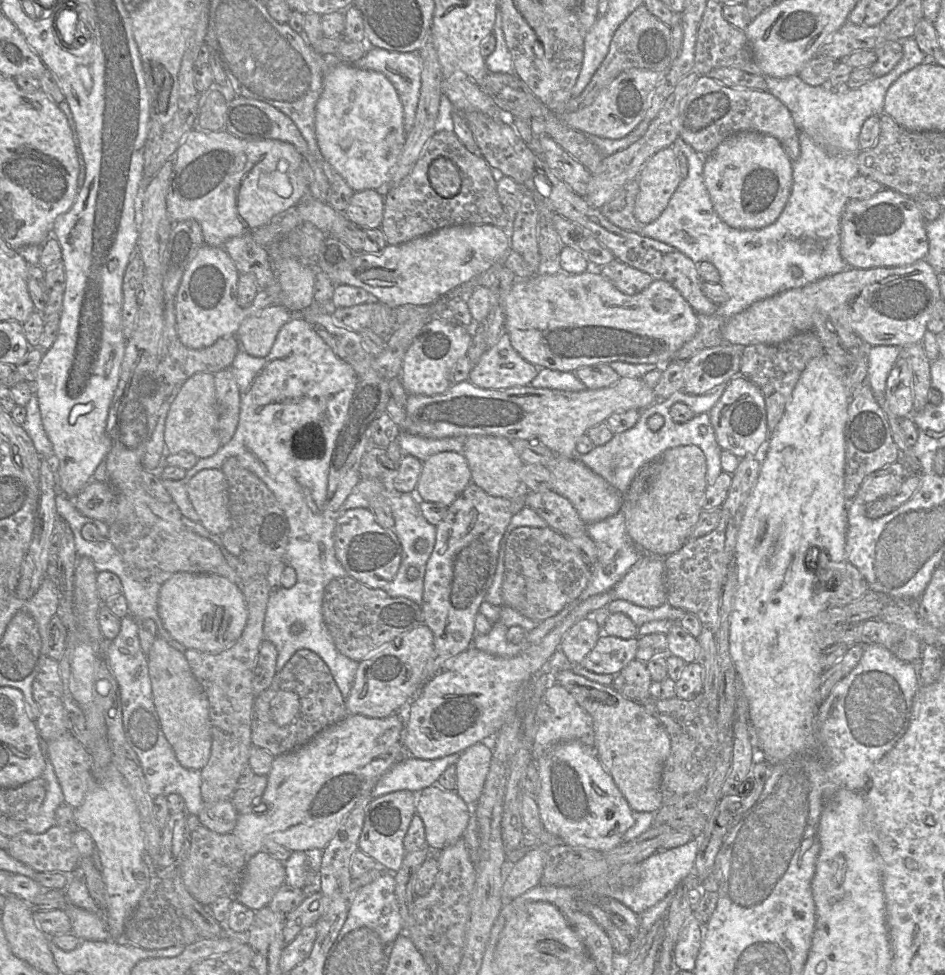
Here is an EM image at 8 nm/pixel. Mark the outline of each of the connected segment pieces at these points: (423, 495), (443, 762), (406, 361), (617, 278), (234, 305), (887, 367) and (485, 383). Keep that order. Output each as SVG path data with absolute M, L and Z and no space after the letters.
M440 452L422 462L414 494L419 500L451 505L472 482L462 453Z
M454 753L436 759L418 759L409 755L380 778L371 791L372 797L401 790L419 792L435 784L441 774L457 762L460 754Z
M431 319L407 349L402 363L401 383L409 395L434 396L442 394L454 383L451 372L456 362L467 355L471 343L470 330L456 323Z
M616 258L602 266L601 274L627 295L643 291L654 280L649 274L630 267Z
M202 246L186 268L175 296L177 332L180 341L188 348L203 349L213 345L225 336L236 336L242 322L256 315L263 308L279 303L280 287L275 284L269 288L259 289L251 305L242 307L238 303L238 277L232 259L223 247Z
M872 346L867 351L867 384L883 411L887 378L899 358L900 350L896 346Z
M505 332L497 344L481 355L468 381L479 388L506 389L529 386L537 374L538 368L515 351Z

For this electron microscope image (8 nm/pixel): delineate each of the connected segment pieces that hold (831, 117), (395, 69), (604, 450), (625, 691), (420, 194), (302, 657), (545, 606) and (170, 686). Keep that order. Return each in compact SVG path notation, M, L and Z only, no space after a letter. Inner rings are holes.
M912 37L902 41L902 48L902 58L891 71L881 77L873 77L861 87L849 89L844 93L838 93L830 87L810 86L798 75L784 78L765 76L766 91L786 106L801 133L824 146L829 152L857 155L861 151L859 134L865 120L870 116L884 113L884 99L888 88L903 73L922 64L925 59L926 55Z
M369 48L354 66L385 75L398 93L406 132L413 126L421 89L421 60L418 52L391 52Z
M721 384L705 394L691 395L683 391L674 392L663 400L657 400L654 404L640 411L636 424L627 431L614 434L612 439L602 446L595 446L589 453L576 455L578 459L590 468L593 472L605 479L620 494L625 494L632 480L639 470L646 464L659 458L665 451L677 446L696 445L704 453L706 459L706 482L708 485L714 484L719 474L722 472L719 447L714 429L710 423L708 413L694 415L685 423L676 423L672 419L664 418L662 427L657 431L652 431L648 426L650 416L659 414L663 416L667 409L677 402L701 403L710 397L719 397L723 393L727 384Z
M635 658L617 675L612 688L625 698L641 703L650 697L649 688L653 680L646 663Z
M438 130L425 144L411 172L398 184L378 190L384 197L384 212L380 229L384 234L387 245L402 244L449 226L488 224L508 231L508 219L496 190L496 180L499 176L503 175L495 173L481 155L477 156L469 152L456 137L453 130ZM438 158L449 159L459 171L461 187L459 192L451 198L443 198L438 195L429 181L429 167Z
M309 649L296 651L285 666L274 676L272 685L254 699L251 741L255 747L282 755L307 744L326 728L341 722L349 715L346 699L342 696L329 667ZM280 690L293 691L299 696L300 710L288 725L279 726L271 718L270 703Z
M517 527L508 536L504 553L503 605L538 623L555 616L577 599L590 578L588 566L568 543L550 527Z
M156 637L146 657L154 704L164 735L183 767L201 770L208 763L212 745L207 696L184 655L163 638Z

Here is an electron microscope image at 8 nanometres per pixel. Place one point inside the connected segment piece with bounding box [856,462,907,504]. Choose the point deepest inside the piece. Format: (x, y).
(883, 482)

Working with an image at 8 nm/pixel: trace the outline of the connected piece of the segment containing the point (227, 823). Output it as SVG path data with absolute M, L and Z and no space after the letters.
M228 799L204 803L197 817L202 826L216 833L226 834L234 830L238 815L239 813Z

